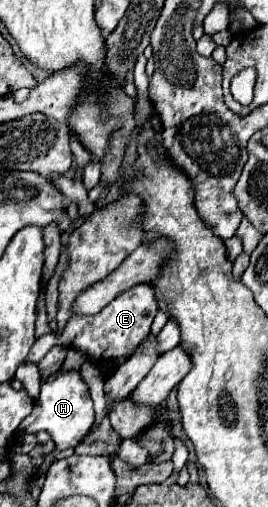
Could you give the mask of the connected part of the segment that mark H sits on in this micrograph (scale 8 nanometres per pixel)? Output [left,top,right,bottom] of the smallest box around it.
[19,372,95,454]

